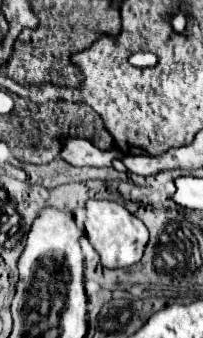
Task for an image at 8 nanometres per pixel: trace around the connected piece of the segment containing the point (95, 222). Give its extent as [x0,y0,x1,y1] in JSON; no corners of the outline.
[86,201,148,269]

